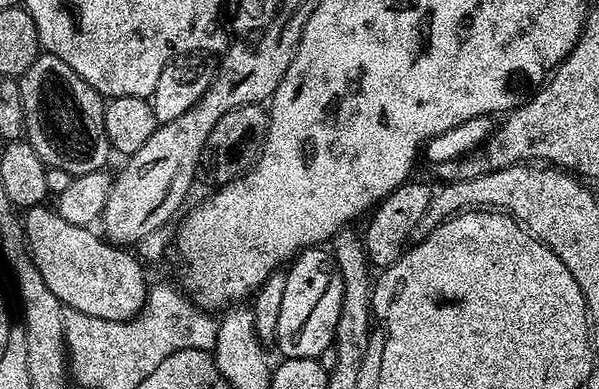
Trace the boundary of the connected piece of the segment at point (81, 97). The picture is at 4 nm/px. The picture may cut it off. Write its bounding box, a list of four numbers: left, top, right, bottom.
[19,54,110,176]

